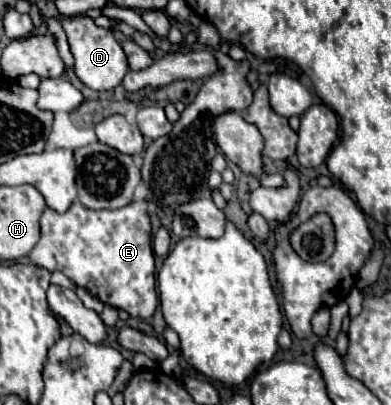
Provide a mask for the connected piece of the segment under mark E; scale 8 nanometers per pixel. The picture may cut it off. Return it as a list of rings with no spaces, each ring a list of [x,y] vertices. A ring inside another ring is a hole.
[[[74,201],[66,213],[46,209],[40,219],[40,241],[30,251],[30,261],[48,271],[62,271],[102,303],[126,311],[130,317],[150,319],[158,307],[154,279],[152,223],[146,203],[134,201],[122,209],[92,211]]]

